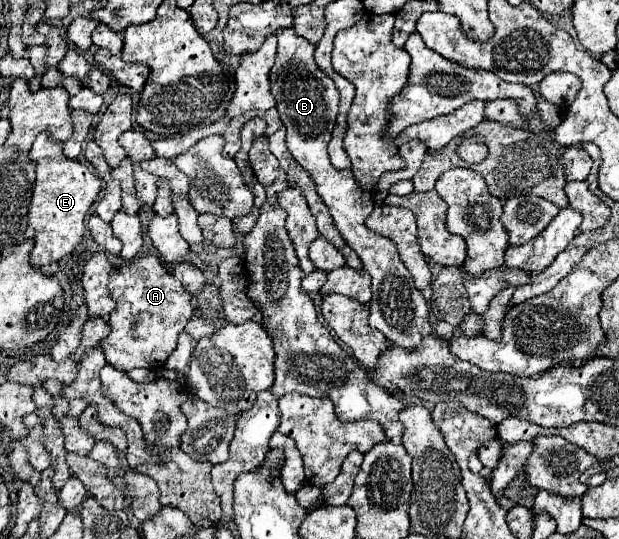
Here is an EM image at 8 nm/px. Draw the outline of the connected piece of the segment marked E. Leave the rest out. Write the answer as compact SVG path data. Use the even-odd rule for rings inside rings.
M47 133L37 135L29 161L35 163L37 179L33 187L33 197L29 205L29 225L35 229L35 247L31 251L31 265L45 267L53 261L69 255L85 233L85 217L95 197L101 191L101 181L79 161L71 161L63 155L63 145L51 139Z

